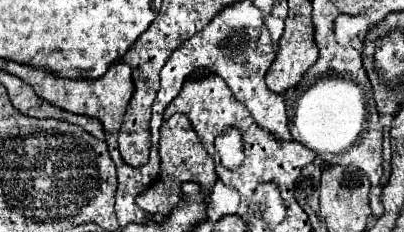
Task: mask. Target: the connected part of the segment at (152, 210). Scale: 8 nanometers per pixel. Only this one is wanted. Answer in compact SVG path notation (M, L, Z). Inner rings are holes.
M174 114L172 118L164 120L160 128L160 174L158 180L148 186L142 194L138 194L136 204L146 212L146 214L162 214L166 216L168 210L178 202L178 192L182 182L198 182L202 184L204 190L212 190L216 182L216 172L214 172L214 162L206 154L204 146L200 144L200 138L190 126L190 120L184 114Z

